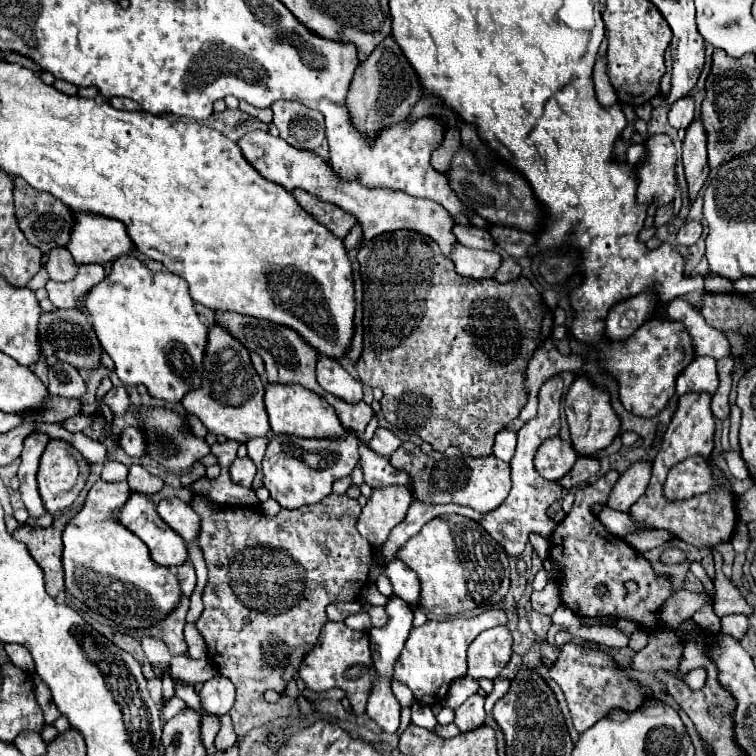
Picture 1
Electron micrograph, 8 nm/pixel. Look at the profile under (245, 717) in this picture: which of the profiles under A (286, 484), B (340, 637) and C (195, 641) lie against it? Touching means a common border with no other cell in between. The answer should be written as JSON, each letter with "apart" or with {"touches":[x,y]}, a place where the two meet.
{"A":{"touches":[306,505]},"B":{"touches":[311,649]},"C":{"touches":[203,639]}}

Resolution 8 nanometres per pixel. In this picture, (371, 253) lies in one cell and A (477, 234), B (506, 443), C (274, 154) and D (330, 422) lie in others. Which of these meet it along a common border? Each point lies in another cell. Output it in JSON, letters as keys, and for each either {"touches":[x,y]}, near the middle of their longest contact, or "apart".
{"A":"apart","B":{"touches":[495,437]},"C":{"touches":[417,232]},"D":"apart"}

